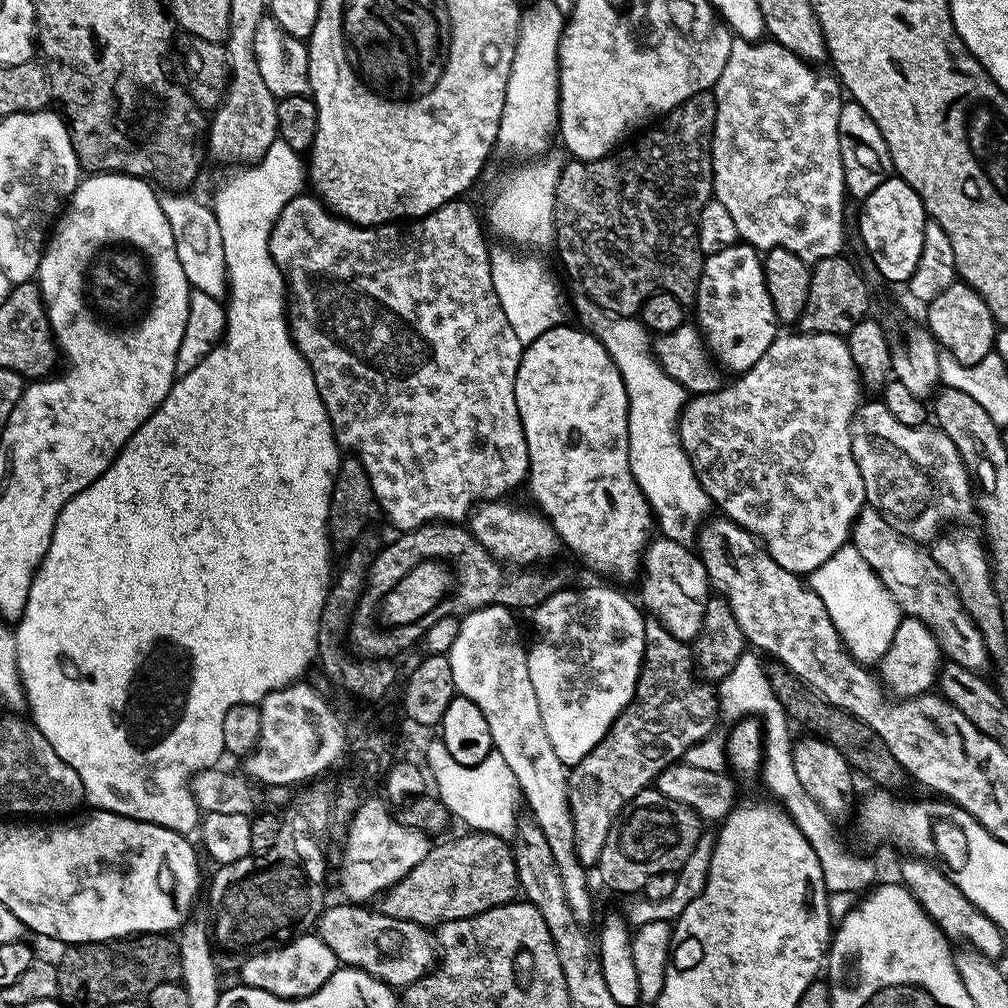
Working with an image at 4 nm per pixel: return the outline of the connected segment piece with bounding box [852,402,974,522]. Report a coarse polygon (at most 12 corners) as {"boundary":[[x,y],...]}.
{"boundary":[[861,403],[852,428],[904,450],[944,482],[946,519],[973,511],[974,481],[958,446],[935,426],[898,422]]}

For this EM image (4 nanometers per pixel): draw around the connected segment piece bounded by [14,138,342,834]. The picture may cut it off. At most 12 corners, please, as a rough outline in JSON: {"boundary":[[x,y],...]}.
{"boundary":[[277,138],[226,327],[66,502],[14,628],[93,809],[195,833],[317,659],[342,449]]}

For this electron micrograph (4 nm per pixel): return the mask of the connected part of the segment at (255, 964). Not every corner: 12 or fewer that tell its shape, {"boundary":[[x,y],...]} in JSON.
{"boundary":[[299,936],[241,964],[241,985],[283,1000],[336,973],[334,950]]}

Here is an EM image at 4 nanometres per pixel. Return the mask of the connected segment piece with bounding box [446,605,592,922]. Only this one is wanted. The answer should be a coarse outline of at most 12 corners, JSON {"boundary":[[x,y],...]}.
{"boundary":[[474,609],[446,653],[542,826],[574,918],[569,769],[554,754],[513,609]]}

